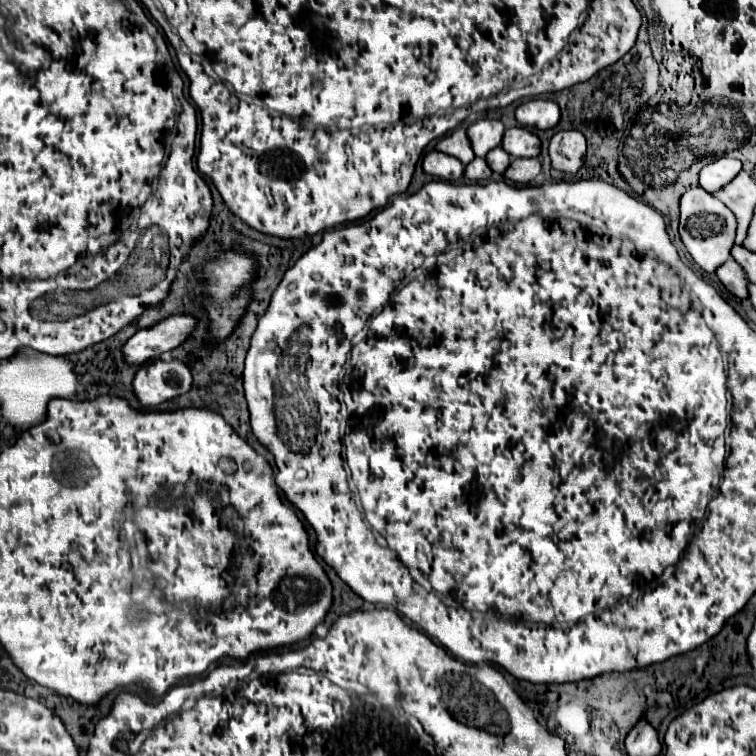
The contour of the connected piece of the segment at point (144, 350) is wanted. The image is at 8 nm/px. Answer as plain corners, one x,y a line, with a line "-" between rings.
172,314
168,316
166,320
150,326
150,328
144,328
144,330
138,330
124,346
124,356
130,364
144,364
146,360
156,360
162,352
170,352
174,348
178,348
198,326
198,318
192,316
192,314

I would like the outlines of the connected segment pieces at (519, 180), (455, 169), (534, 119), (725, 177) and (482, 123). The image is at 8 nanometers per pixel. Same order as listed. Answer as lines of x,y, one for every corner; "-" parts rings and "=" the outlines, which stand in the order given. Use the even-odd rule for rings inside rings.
516,158
504,172
504,178
516,182
516,184
528,184
540,174
542,162
538,158
=
432,150
424,156
424,162
422,162
422,168
426,174
430,176
436,176
436,178
442,178
442,180
460,180
464,176
464,164
448,154
442,154
438,150
=
528,100
516,108
516,120
522,126
548,130
560,122
560,106
552,100
=
720,156
712,164
702,168
700,186
714,194
716,190
720,190
720,186
724,186
724,182
732,182
732,178
736,178
738,172
742,172
742,162
740,160
=
478,120
468,128
468,138
476,156
484,158
492,148
500,146
504,138
504,124
498,120

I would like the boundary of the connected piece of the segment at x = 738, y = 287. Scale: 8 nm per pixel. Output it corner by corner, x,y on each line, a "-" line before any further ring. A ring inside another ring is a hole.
726,260
718,270
716,276
726,286
728,292
732,292
738,298
748,298
748,278
744,274
744,268
738,266
736,260

